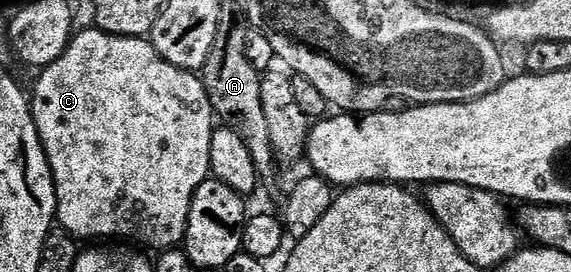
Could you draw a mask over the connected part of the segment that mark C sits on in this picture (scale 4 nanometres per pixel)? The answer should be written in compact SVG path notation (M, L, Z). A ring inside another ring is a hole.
M99 28L84 30L75 35L67 48L50 65L43 67L36 78L36 87L30 90L32 119L56 185L56 222L72 235L80 238L133 238L155 252L163 252L179 247L184 241L188 227L192 197L203 182L210 177L210 144L214 129L212 105L203 81L191 70L179 70L153 48L147 37L123 38L120 34L107 34Z

